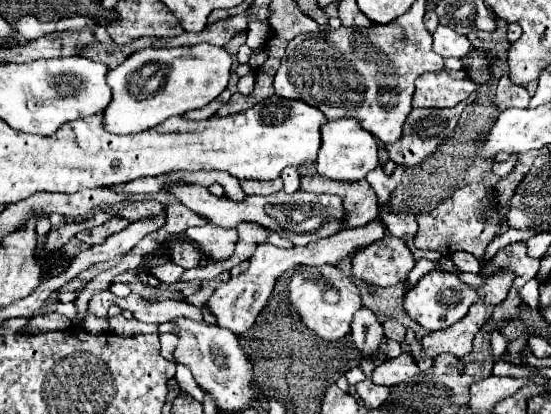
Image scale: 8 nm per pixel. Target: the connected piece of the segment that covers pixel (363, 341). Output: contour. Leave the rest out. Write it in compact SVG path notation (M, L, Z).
M361 307L351 321L351 339L359 353L363 357L371 357L371 353L379 347L379 341L383 339L383 327L375 319L373 311L367 307Z

